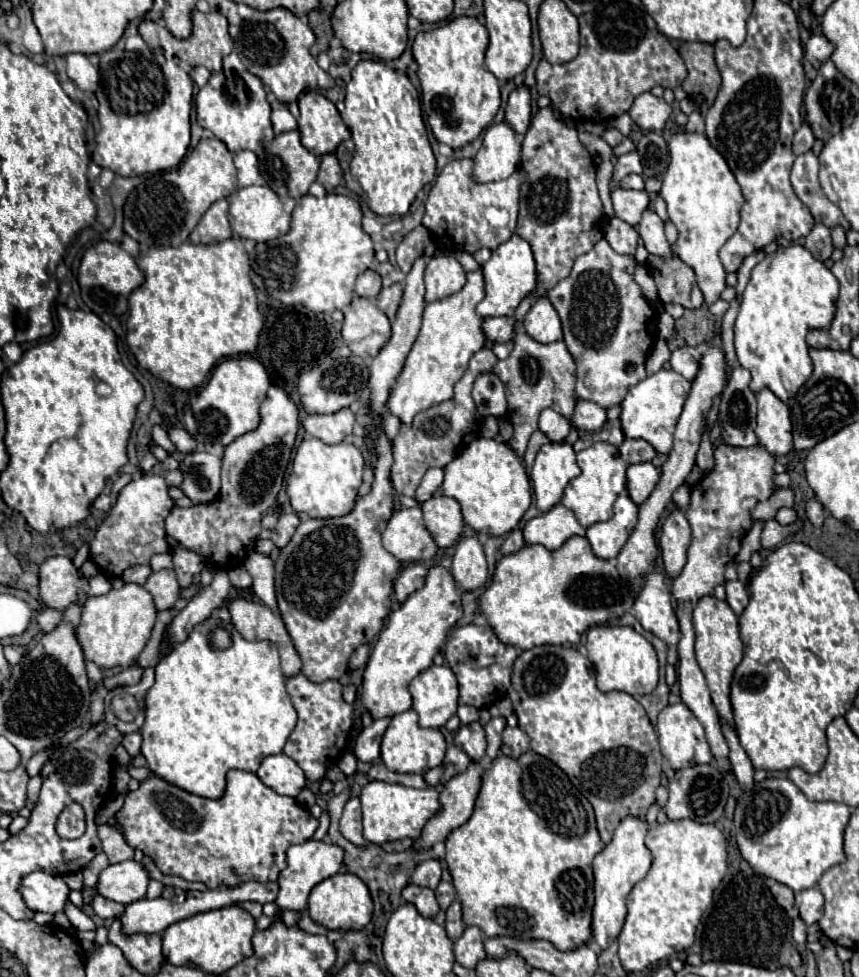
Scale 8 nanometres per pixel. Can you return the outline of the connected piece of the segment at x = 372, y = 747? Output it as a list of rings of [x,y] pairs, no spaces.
[[[392,717],[374,719],[368,727],[362,729],[362,733],[358,735],[356,745],[354,745],[354,755],[360,761],[370,763],[370,761],[380,757],[380,741],[382,741],[382,735],[384,735],[390,721],[392,721]]]

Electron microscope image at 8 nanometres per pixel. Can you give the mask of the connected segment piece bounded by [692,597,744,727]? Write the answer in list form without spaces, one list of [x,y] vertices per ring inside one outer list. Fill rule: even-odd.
[[[712,597],[700,599],[700,603],[694,609],[694,629],[696,629],[696,659],[698,665],[706,677],[712,703],[720,715],[730,727],[734,727],[734,709],[730,703],[730,683],[734,669],[740,665],[744,657],[744,643],[740,641],[738,635],[738,617],[732,613],[726,601],[718,601]]]

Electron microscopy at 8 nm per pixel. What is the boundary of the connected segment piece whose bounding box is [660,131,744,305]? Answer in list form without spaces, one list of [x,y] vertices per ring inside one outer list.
[[[680,131],[672,135],[668,149],[670,163],[662,175],[660,195],[668,205],[670,221],[678,229],[678,239],[672,247],[674,253],[694,269],[704,301],[706,305],[712,305],[720,299],[720,293],[726,287],[726,271],[718,253],[720,247],[736,233],[744,195],[740,195],[740,185],[736,183],[726,159],[712,147],[704,133]]]

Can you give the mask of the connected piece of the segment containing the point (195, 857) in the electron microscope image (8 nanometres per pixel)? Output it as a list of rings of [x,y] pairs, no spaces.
[[[232,769],[228,771],[228,787],[226,787],[226,793],[222,799],[204,799],[204,797],[198,797],[198,795],[192,795],[184,789],[178,789],[166,781],[162,781],[160,777],[152,775],[148,781],[144,781],[140,785],[138,791],[130,791],[124,799],[124,807],[116,813],[116,819],[118,823],[124,827],[124,837],[126,837],[126,843],[134,849],[140,849],[144,851],[146,855],[150,855],[156,863],[156,867],[166,873],[166,875],[178,875],[186,881],[202,881],[208,889],[216,889],[220,885],[224,887],[236,887],[240,883],[246,883],[246,881],[274,881],[278,879],[280,871],[286,867],[286,849],[290,845],[296,845],[296,843],[304,843],[306,839],[310,839],[314,835],[314,831],[318,829],[318,819],[304,807],[300,807],[296,803],[294,797],[284,797],[284,795],[278,795],[276,791],[272,791],[270,787],[266,787],[264,783],[260,783],[258,775],[256,773],[248,773],[248,771],[240,771],[240,769]]]

